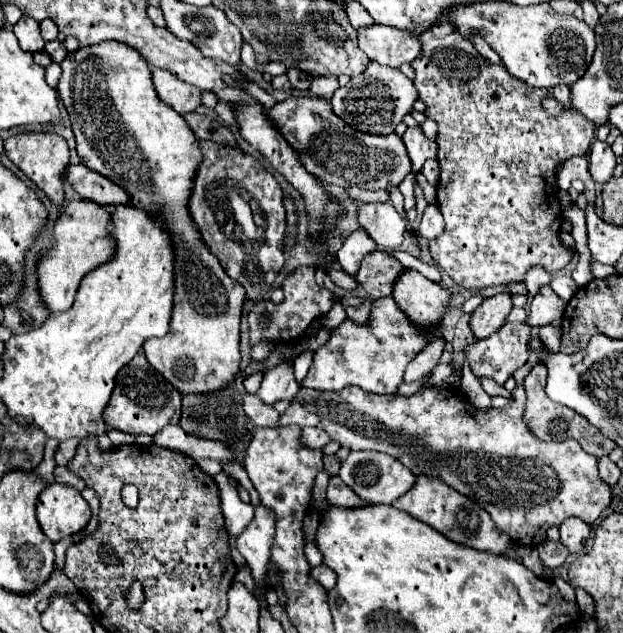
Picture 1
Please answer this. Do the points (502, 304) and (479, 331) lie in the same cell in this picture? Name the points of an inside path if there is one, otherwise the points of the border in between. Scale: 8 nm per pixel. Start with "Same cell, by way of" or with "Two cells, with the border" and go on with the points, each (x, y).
Same cell, by way of (488, 315)

